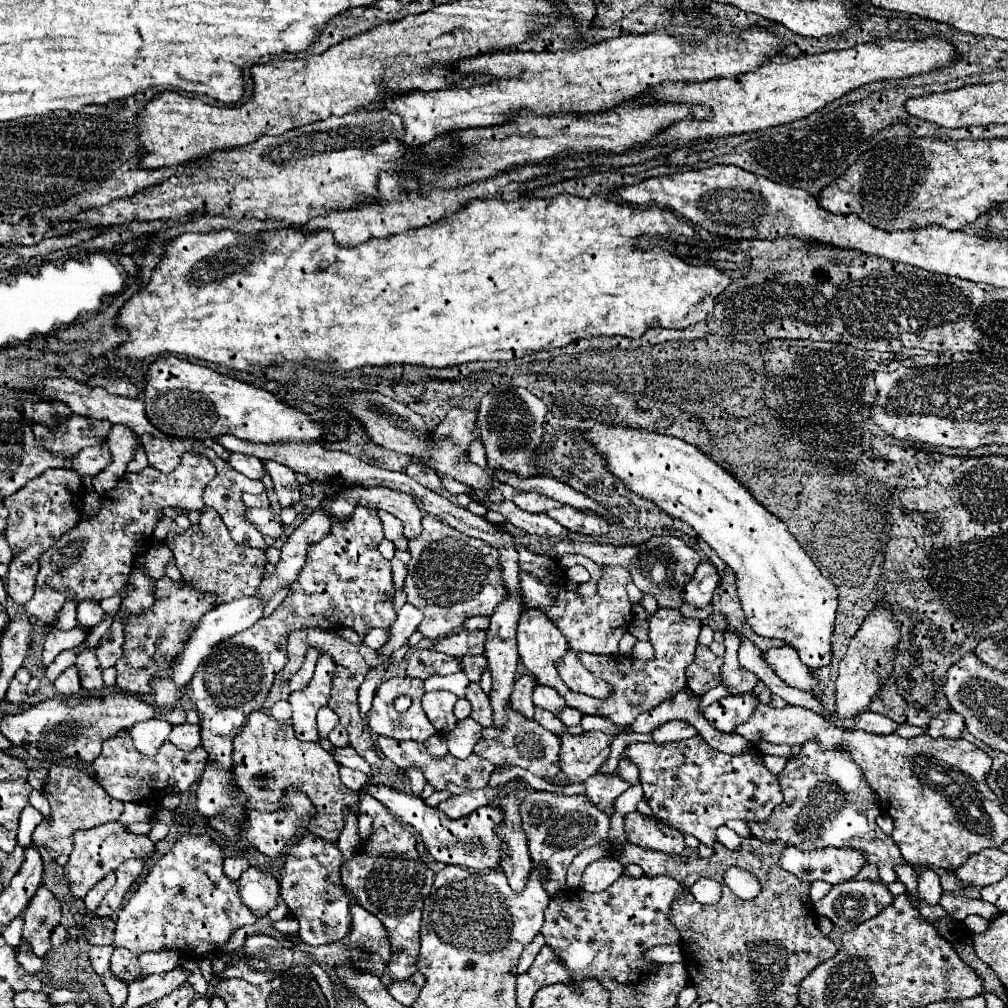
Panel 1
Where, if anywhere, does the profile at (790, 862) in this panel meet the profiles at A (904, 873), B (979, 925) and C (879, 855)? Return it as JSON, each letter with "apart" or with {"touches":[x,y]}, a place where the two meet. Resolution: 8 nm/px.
{"A":"apart","B":"apart","C":{"touches":[830,846]}}

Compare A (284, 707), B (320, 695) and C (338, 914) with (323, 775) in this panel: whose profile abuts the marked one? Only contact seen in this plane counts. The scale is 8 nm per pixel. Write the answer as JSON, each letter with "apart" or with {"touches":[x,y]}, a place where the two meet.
{"A":{"touches":[277,719]},"B":{"touches":[298,738]},"C":{"touches":[320,837]}}

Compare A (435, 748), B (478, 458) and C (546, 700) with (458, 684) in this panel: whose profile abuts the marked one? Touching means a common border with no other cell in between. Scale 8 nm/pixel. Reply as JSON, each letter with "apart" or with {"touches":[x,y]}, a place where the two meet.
{"A":"apart","B":"apart","C":"apart"}

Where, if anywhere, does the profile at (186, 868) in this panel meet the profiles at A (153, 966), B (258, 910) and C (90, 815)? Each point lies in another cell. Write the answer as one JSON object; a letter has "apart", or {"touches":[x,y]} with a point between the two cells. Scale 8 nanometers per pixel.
{"A":{"touches":[163,951]},"B":{"touches":[243,903]},"C":"apart"}

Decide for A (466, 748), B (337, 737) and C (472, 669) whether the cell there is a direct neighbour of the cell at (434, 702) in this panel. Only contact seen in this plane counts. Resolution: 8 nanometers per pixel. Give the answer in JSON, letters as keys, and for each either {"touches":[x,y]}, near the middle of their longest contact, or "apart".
{"A":{"touches":[452,728]},"B":"apart","C":"apart"}

